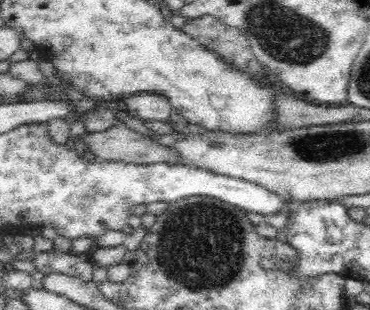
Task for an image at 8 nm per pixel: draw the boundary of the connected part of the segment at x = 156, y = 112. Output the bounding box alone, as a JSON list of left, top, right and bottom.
[126,90,173,120]

